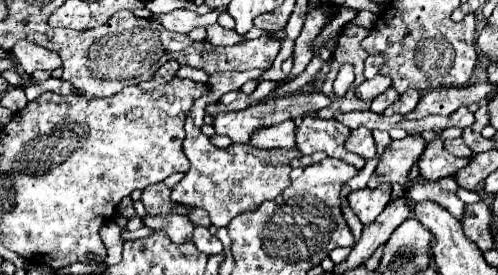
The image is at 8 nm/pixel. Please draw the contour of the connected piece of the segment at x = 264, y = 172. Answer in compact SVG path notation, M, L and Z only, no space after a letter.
M247 70L247 72L215 72L209 76L209 86L211 92L207 96L201 96L195 100L187 122L185 122L185 140L183 140L183 150L191 162L189 172L185 178L171 190L171 200L177 204L185 206L199 206L205 208L211 216L211 224L221 228L227 226L237 214L257 210L261 202L273 200L279 196L289 184L289 172L291 172L291 160L301 156L297 148L293 150L261 150L261 148L251 148L251 144L231 144L229 148L217 148L211 144L211 138L201 134L203 126L203 116L205 116L205 106L219 100L225 92L239 90L247 80L251 78L261 78L263 72L259 70Z

